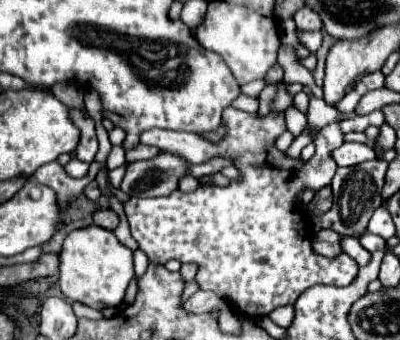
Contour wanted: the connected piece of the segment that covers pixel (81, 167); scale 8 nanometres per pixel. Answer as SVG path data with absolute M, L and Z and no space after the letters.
M71 157L71 161L65 165L65 171L71 177L87 177L89 163L83 163L83 161L77 161L75 157Z

